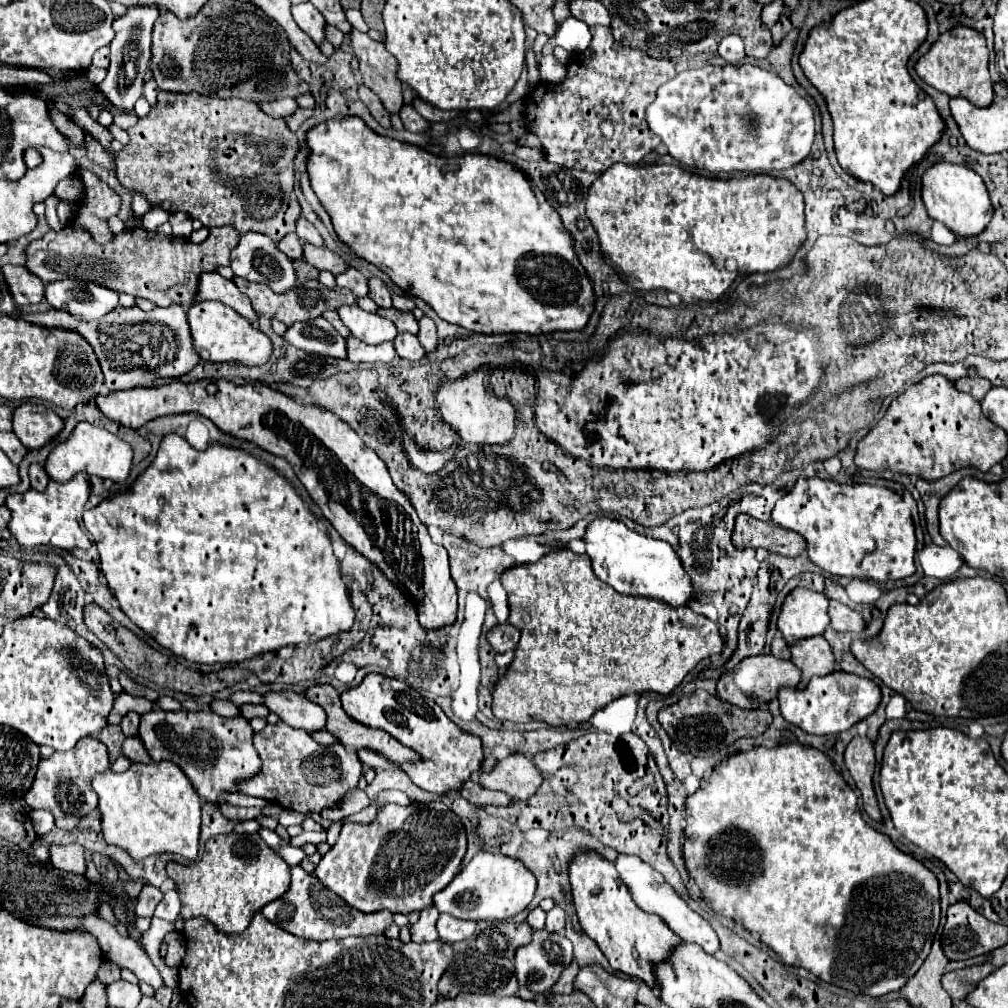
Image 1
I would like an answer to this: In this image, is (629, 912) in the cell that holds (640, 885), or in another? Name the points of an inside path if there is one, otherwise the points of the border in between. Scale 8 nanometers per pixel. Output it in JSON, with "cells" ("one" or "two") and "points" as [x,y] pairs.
{"cells":"two","points":[[614,860],[619,877],[631,890],[633,901],[635,901],[637,907],[645,913],[659,916],[660,920],[663,920],[664,924],[667,925]]}

